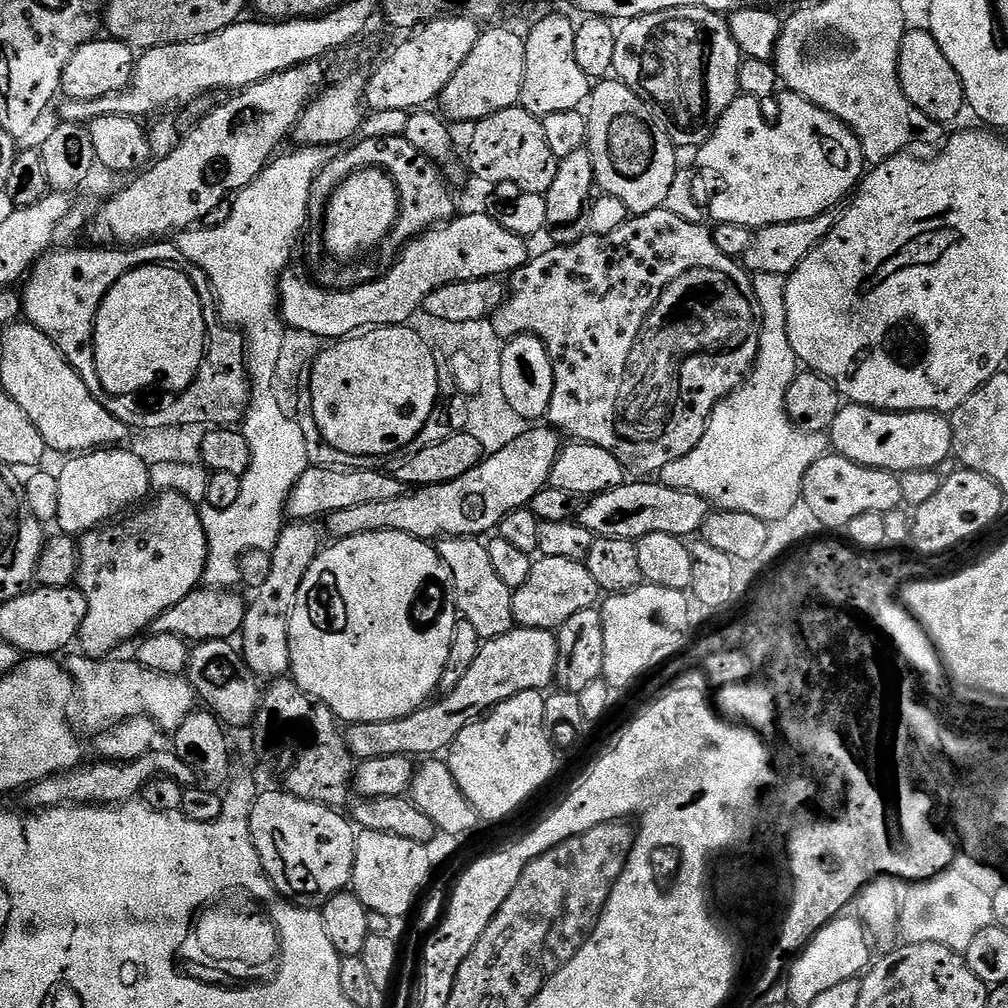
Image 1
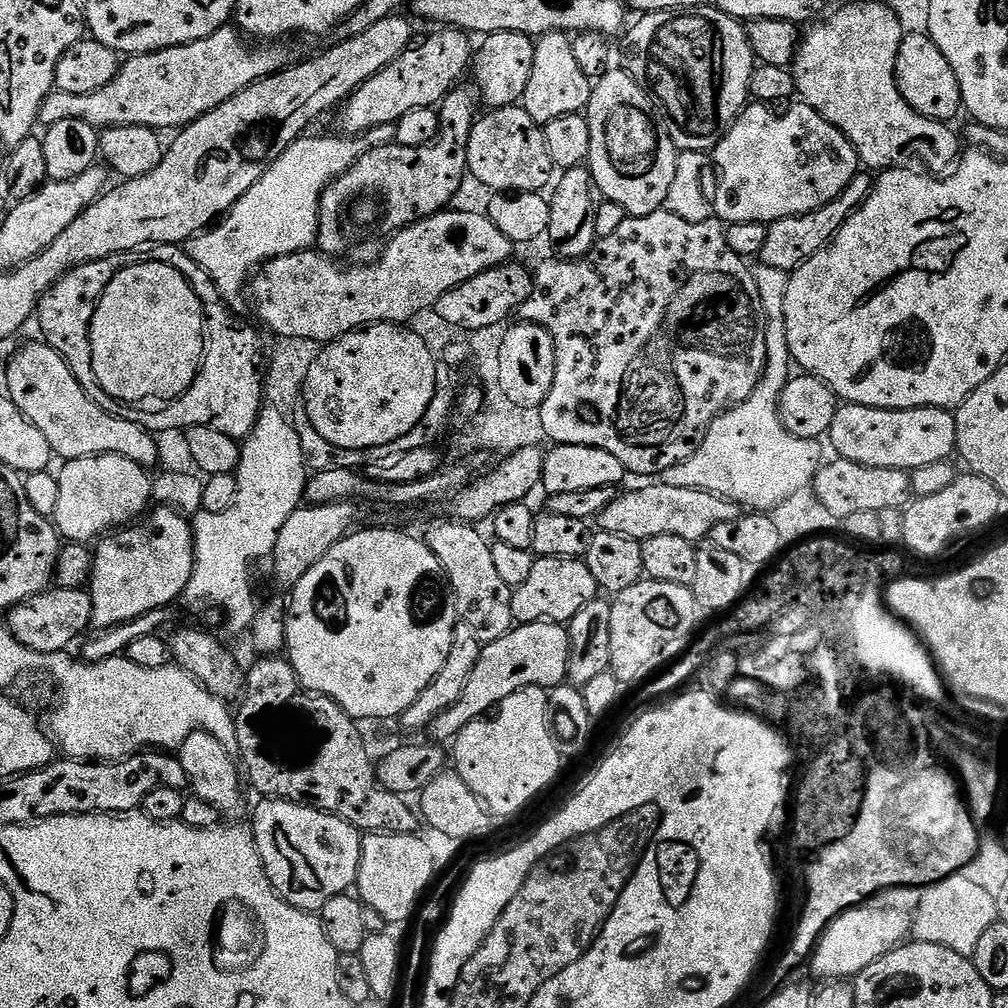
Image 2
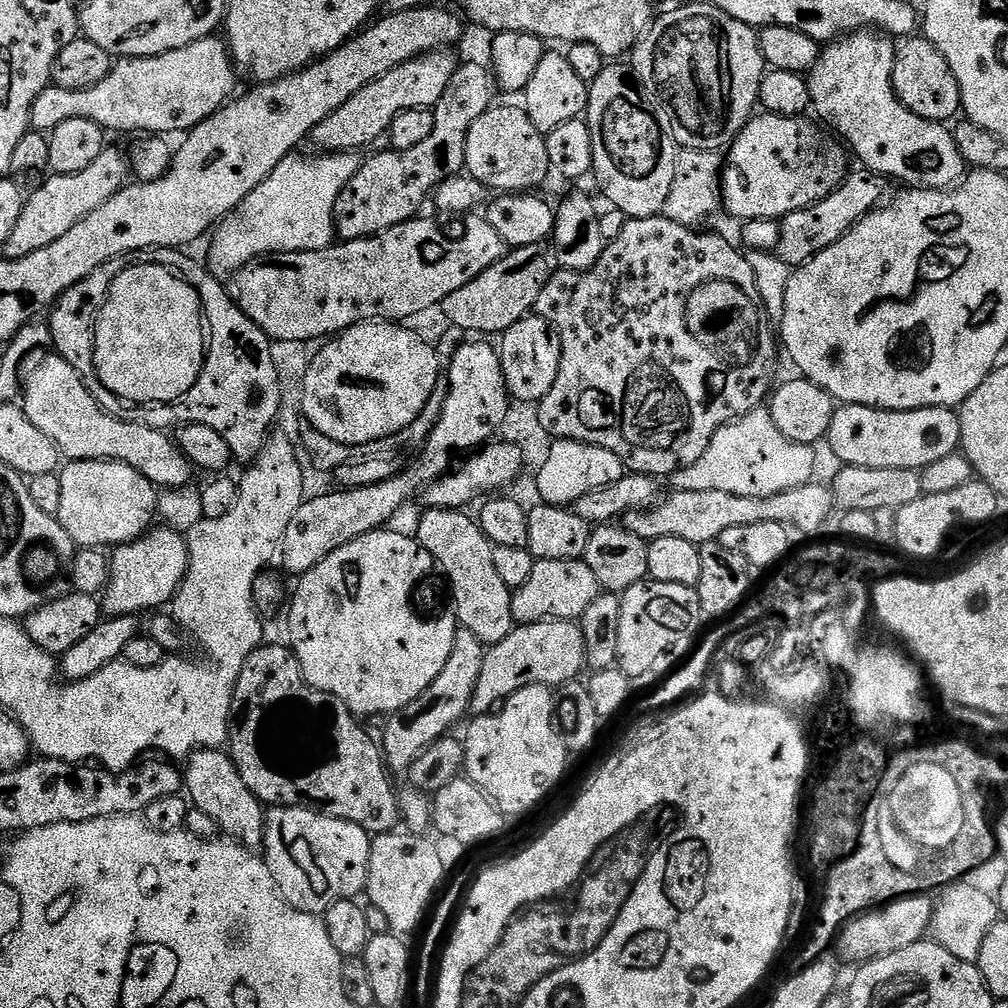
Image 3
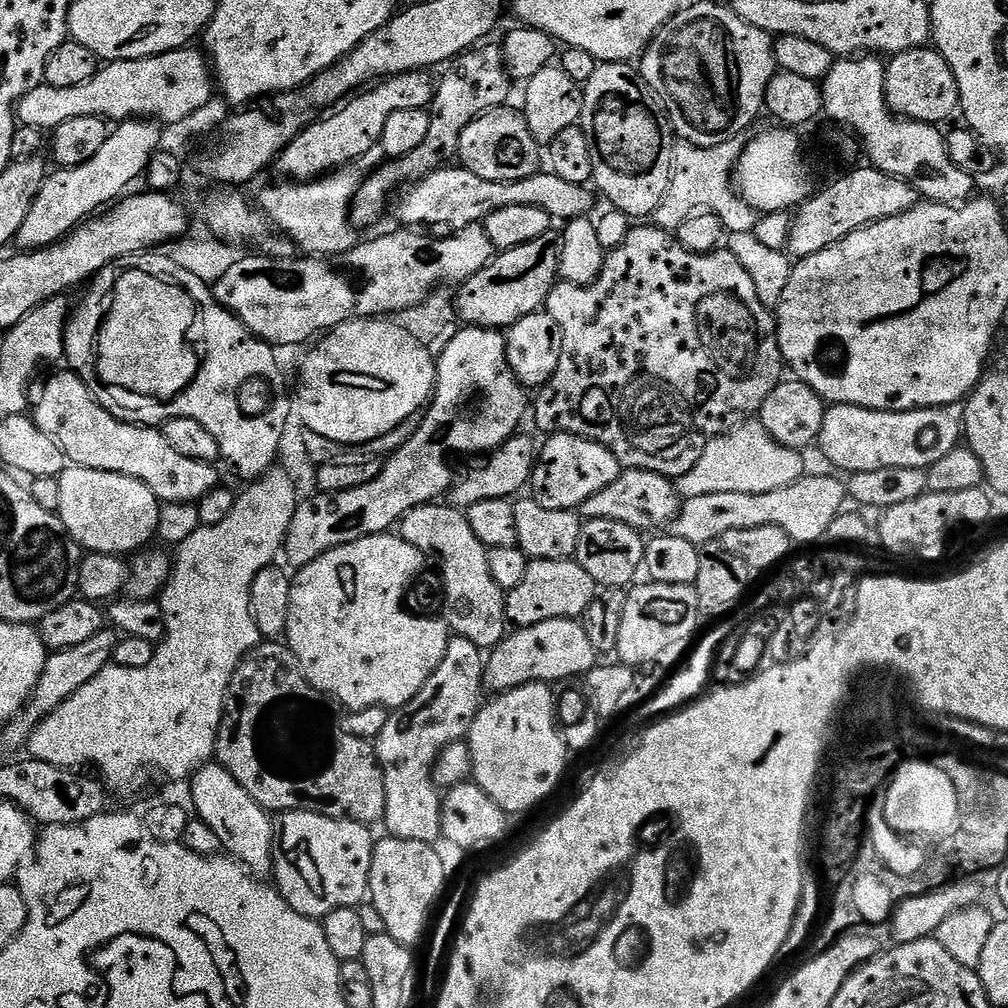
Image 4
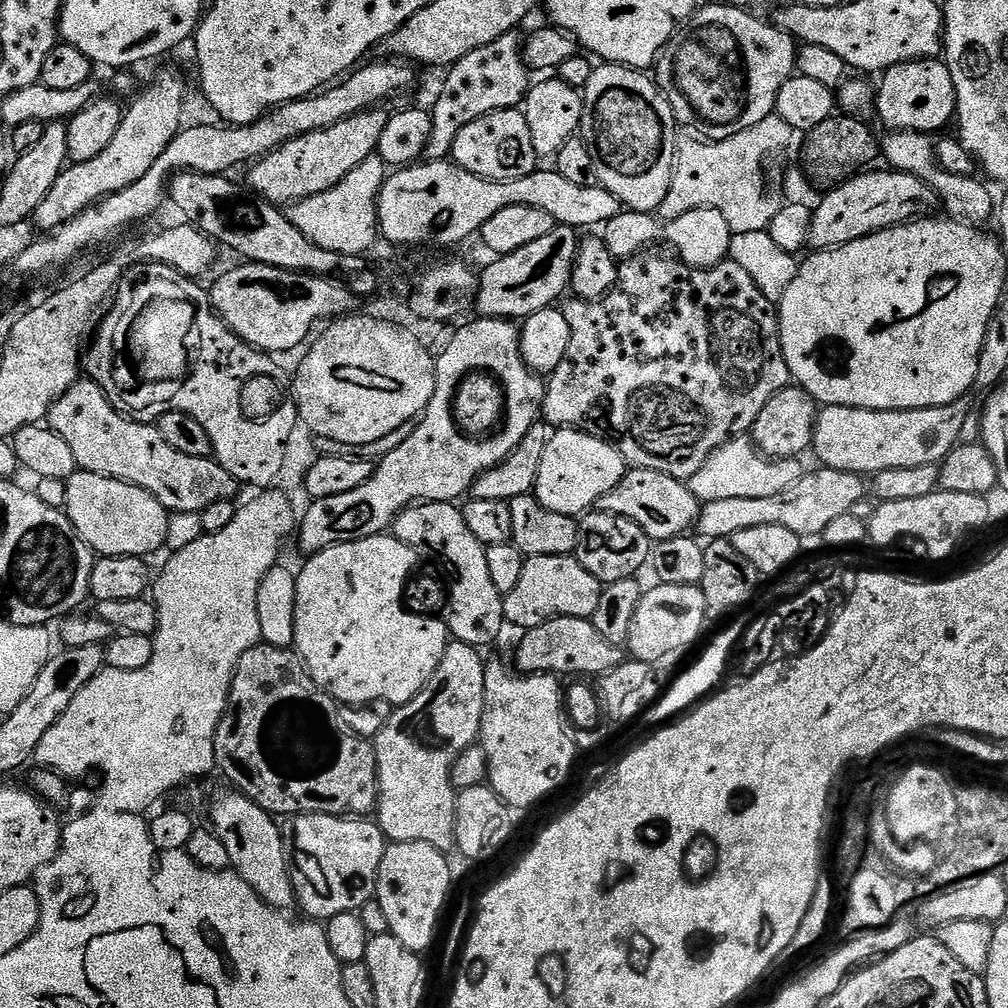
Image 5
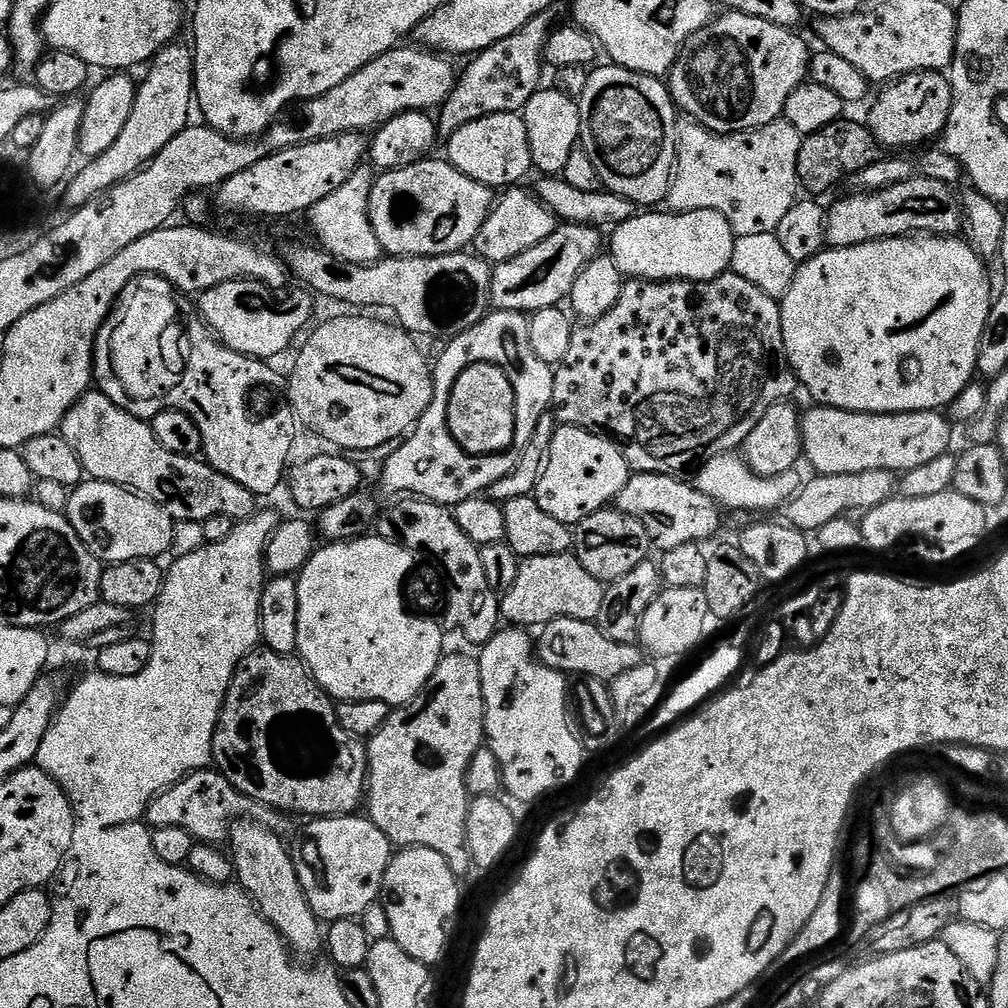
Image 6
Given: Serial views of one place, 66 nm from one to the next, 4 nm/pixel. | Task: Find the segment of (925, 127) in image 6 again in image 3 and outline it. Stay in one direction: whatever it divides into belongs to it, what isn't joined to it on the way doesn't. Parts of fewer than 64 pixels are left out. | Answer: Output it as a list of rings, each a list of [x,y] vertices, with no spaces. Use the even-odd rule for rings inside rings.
[[[916,34],[899,41],[892,85],[896,97],[914,114],[927,120],[948,122],[955,112],[961,111],[958,78],[954,78],[954,70],[950,70],[950,62],[942,58],[938,46],[934,46],[923,35]]]

